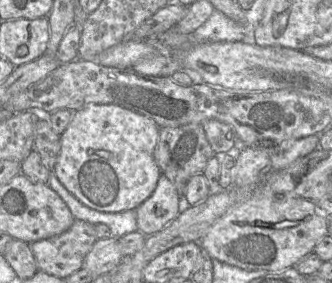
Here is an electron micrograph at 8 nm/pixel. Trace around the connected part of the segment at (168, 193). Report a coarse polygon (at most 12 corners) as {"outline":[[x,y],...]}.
{"outline":[[161,174],[136,209],[138,231],[158,233],[177,217],[182,196]]}

